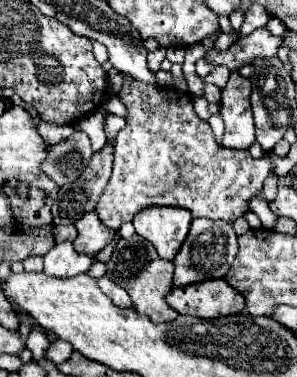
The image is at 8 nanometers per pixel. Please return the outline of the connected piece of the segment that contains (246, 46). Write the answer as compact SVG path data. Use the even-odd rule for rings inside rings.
M266 27L256 29L254 33L246 35L246 37L238 37L238 41L234 45L228 47L226 53L218 53L216 49L206 51L204 59L208 65L222 65L230 71L240 69L242 65L250 63L256 57L276 57L280 47L280 37L274 37L268 33Z

